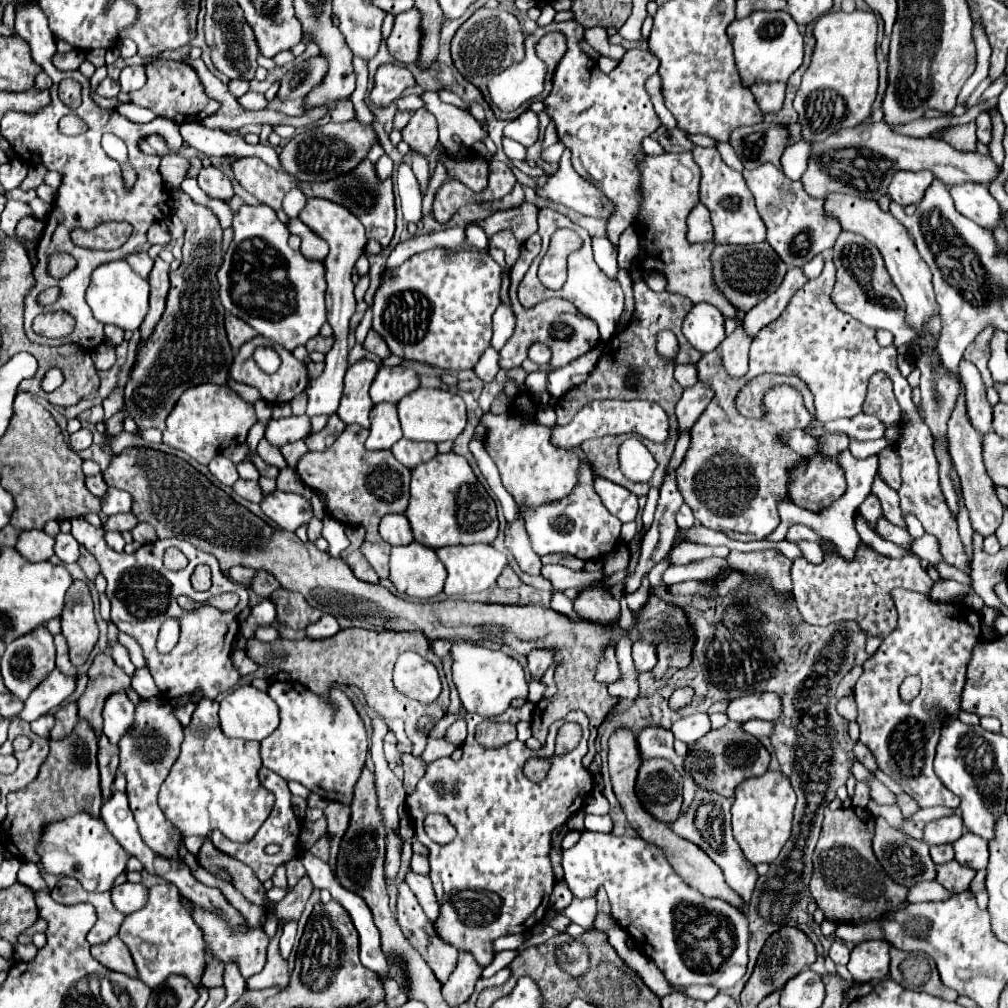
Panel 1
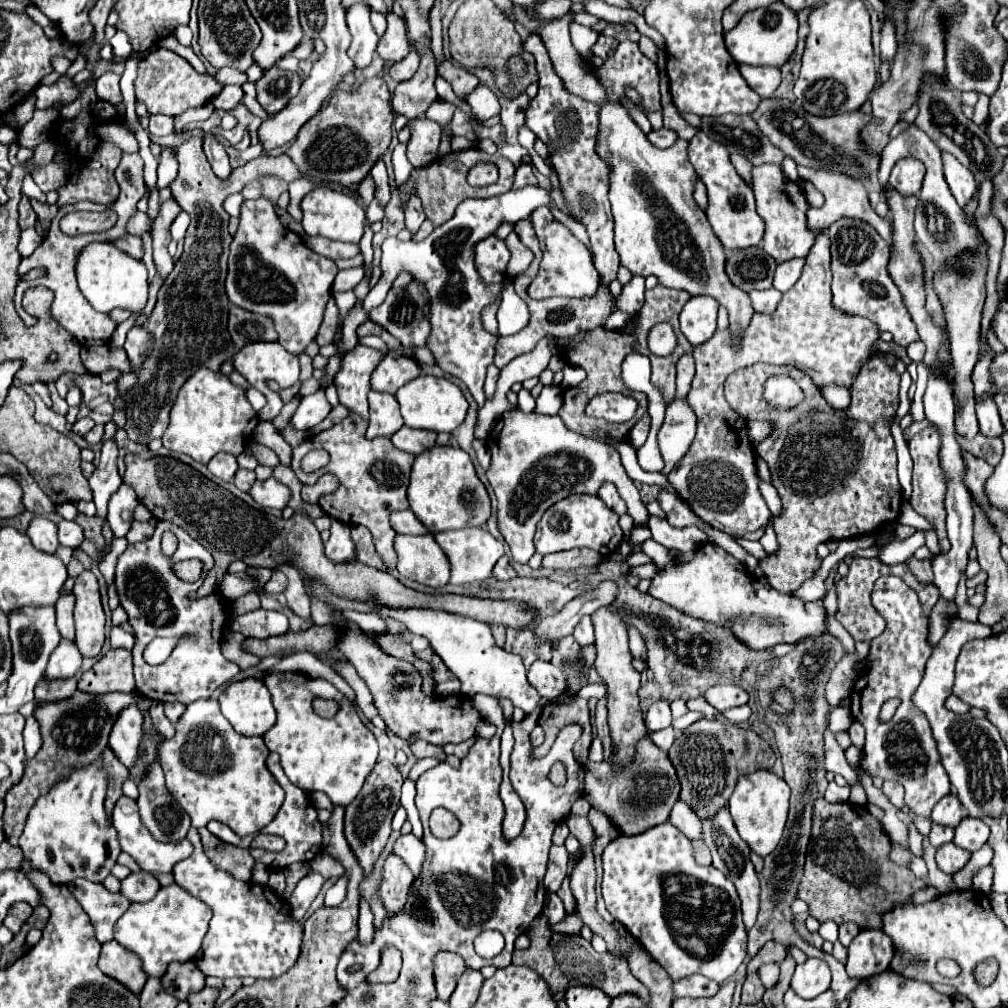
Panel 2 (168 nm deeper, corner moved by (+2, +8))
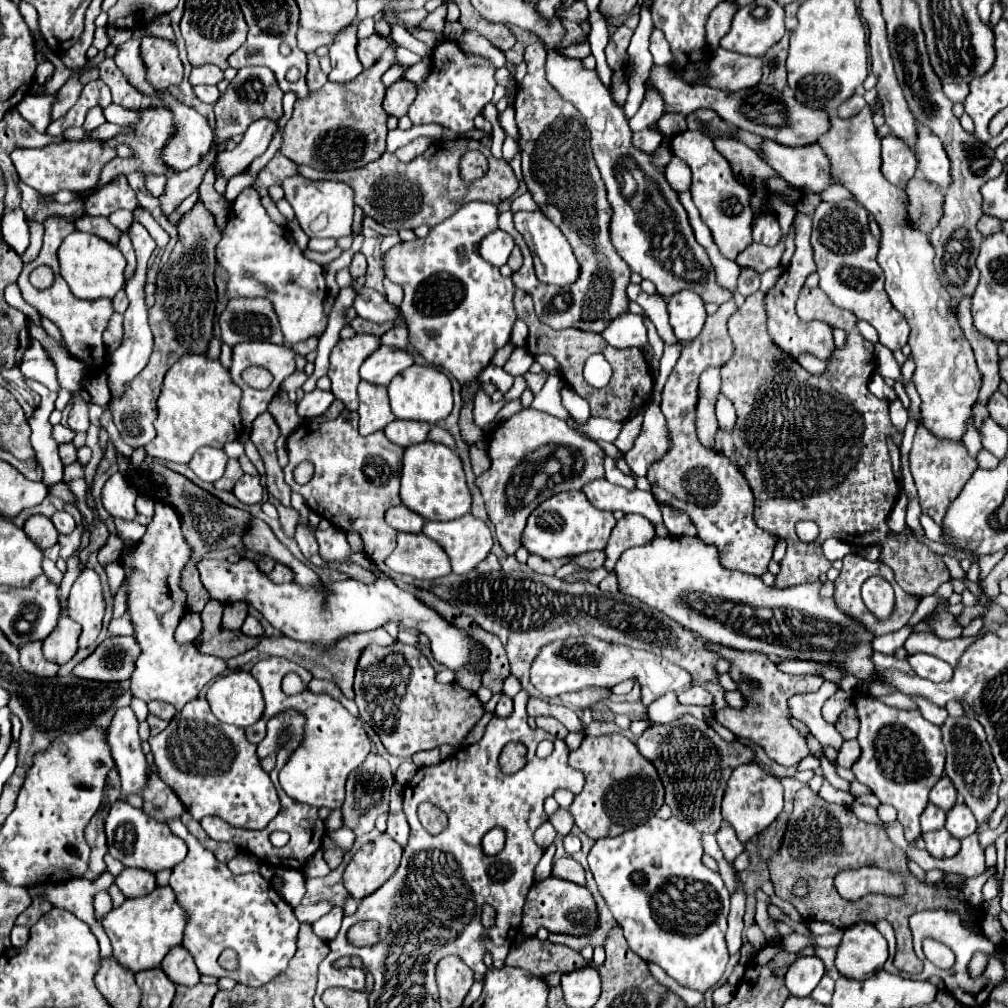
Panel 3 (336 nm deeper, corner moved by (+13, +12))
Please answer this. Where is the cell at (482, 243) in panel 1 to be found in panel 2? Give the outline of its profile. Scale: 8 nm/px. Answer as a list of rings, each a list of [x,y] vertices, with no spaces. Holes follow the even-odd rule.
[[[523,186],[519,190],[509,190],[493,198],[465,198],[457,206],[455,216],[437,226],[425,240],[401,242],[399,238],[387,238],[381,246],[382,276],[362,302],[364,310],[370,313],[383,303],[401,270],[407,270],[413,274],[413,278],[423,280],[433,302],[433,308],[429,311],[431,336],[427,340],[427,348],[433,352],[437,366],[445,374],[451,374],[467,384],[479,408],[485,402],[483,382],[487,366],[493,362],[497,342],[495,336],[483,330],[481,310],[499,294],[499,284],[483,286],[483,282],[479,282],[473,266],[473,248],[479,240],[491,236],[499,228],[499,224],[529,218],[531,210],[547,206],[549,202],[549,192],[541,186]]]

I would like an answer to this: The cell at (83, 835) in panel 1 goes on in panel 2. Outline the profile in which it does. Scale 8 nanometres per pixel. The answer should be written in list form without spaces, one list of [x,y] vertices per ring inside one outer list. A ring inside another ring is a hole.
[[[97,758],[95,764],[89,764],[83,770],[71,772],[67,780],[53,786],[51,792],[47,796],[41,796],[31,808],[27,824],[19,838],[19,848],[23,850],[25,858],[31,860],[35,868],[39,868],[51,878],[51,882],[67,884],[71,882],[71,878],[87,878],[91,882],[103,882],[111,874],[111,868],[117,864],[121,846],[119,846],[117,830],[115,826],[109,824],[105,808],[103,808],[105,788],[107,788],[107,774],[103,772],[101,758]]]

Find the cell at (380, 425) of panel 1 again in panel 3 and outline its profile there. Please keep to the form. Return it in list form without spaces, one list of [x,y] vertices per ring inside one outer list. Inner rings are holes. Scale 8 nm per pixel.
[[[360,382],[358,394],[360,394],[360,406],[358,406],[360,434],[368,436],[372,432],[384,430],[394,420],[394,414],[388,404],[388,390],[378,384]]]

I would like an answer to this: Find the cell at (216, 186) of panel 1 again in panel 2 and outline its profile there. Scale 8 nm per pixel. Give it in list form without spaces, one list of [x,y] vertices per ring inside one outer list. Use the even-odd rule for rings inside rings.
[[[207,136],[207,138],[203,140],[203,150],[205,150],[205,156],[207,156],[207,160],[209,160],[215,176],[219,176],[221,180],[229,178],[229,174],[231,174],[231,164],[229,164],[229,156],[227,156],[227,152],[223,150],[223,146],[221,146],[219,142],[215,142],[211,136]]]

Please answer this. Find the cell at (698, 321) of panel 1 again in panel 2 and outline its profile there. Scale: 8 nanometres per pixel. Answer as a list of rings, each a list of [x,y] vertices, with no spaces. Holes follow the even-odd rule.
[[[693,296],[681,310],[679,322],[685,338],[699,346],[707,342],[717,328],[717,308],[719,304],[711,296]]]

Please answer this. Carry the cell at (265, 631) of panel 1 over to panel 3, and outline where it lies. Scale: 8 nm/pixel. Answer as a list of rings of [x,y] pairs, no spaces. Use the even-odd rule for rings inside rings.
[[[248,616],[240,628],[246,636],[264,636],[264,630],[260,626],[260,622],[254,616]]]

